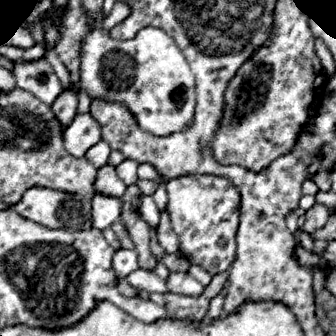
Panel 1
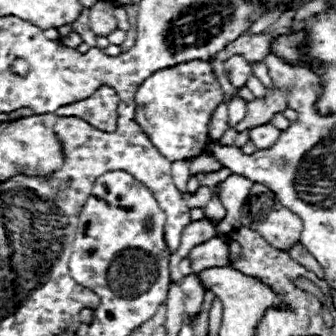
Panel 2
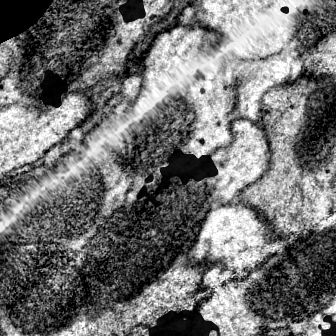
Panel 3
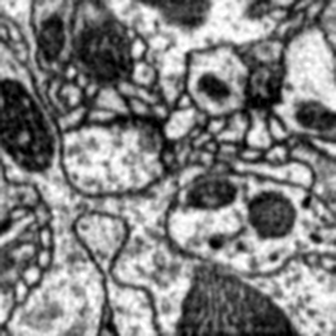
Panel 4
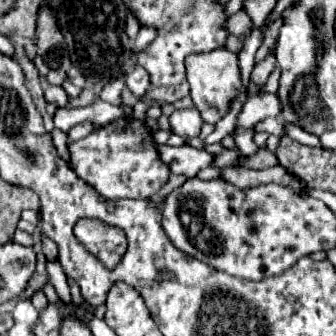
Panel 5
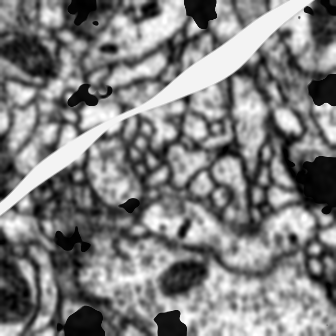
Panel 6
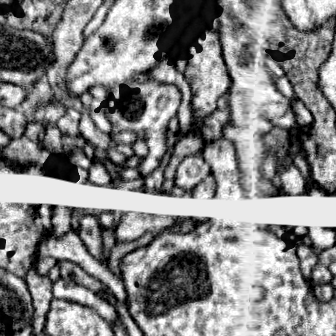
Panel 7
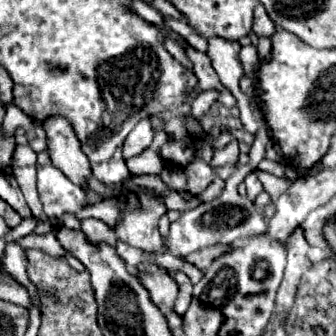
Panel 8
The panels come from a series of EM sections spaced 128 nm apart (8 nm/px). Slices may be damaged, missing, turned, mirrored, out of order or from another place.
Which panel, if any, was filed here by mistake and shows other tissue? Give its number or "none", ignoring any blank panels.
3

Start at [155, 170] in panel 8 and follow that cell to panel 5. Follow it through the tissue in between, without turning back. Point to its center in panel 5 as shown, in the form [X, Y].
[232, 157]

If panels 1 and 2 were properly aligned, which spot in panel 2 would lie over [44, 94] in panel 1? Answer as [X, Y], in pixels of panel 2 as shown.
[199, 309]

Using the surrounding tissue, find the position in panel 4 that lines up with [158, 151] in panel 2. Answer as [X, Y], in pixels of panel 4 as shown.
[150, 177]

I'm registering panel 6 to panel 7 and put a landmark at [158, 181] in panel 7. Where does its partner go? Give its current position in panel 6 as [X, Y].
[165, 194]

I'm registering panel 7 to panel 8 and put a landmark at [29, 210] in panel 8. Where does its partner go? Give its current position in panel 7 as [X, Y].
[314, 143]

